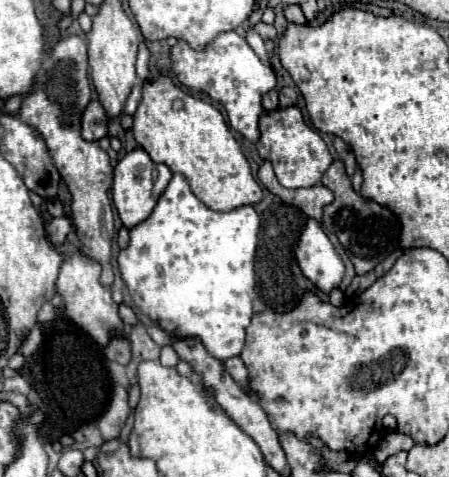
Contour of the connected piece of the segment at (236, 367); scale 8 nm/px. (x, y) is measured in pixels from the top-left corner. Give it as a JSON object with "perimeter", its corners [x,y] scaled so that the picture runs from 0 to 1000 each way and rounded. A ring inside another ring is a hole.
{"perimeter":[[[535,746],[508,751],[508,755],[499,759],[499,767],[503,767],[503,776],[512,780],[512,788],[526,797],[526,805],[530,805],[530,809],[552,813],[557,792],[552,792],[552,776],[548,776],[548,767],[543,767],[543,759],[539,759],[539,751],[535,751]]]}

